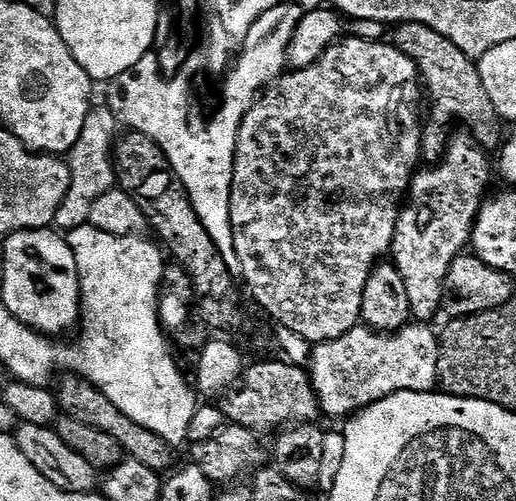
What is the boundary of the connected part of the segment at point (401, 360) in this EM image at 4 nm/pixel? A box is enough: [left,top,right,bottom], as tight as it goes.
[308,323,438,419]

